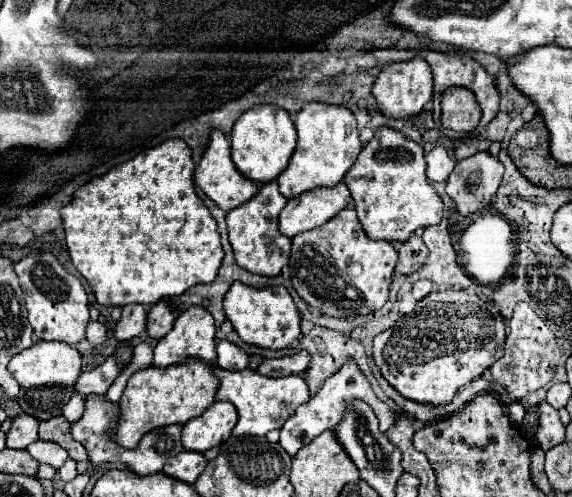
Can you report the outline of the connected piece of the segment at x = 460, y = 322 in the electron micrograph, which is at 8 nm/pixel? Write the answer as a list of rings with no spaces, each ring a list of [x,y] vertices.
[[[444,290],[422,298],[416,308],[396,320],[394,328],[374,338],[372,358],[380,374],[404,398],[444,406],[454,394],[474,378],[482,376],[496,360],[502,358],[506,322],[490,300],[472,292]]]

